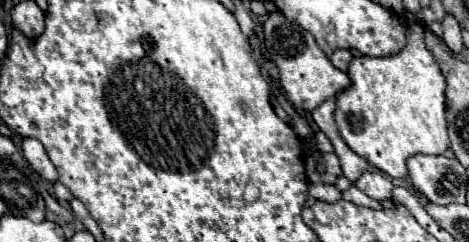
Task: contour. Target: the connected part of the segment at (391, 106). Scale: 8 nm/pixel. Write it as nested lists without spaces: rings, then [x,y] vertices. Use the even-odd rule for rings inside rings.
[[[414,23],[408,27],[404,51],[400,55],[390,57],[354,57],[348,65],[350,87],[336,95],[336,111],[334,121],[336,127],[346,141],[346,145],[358,153],[360,157],[368,159],[374,167],[390,177],[406,177],[406,161],[412,155],[442,155],[450,147],[450,139],[446,133],[446,107],[442,107],[442,91],[446,89],[444,77],[440,73],[438,63],[424,47],[424,29],[422,25]]]

